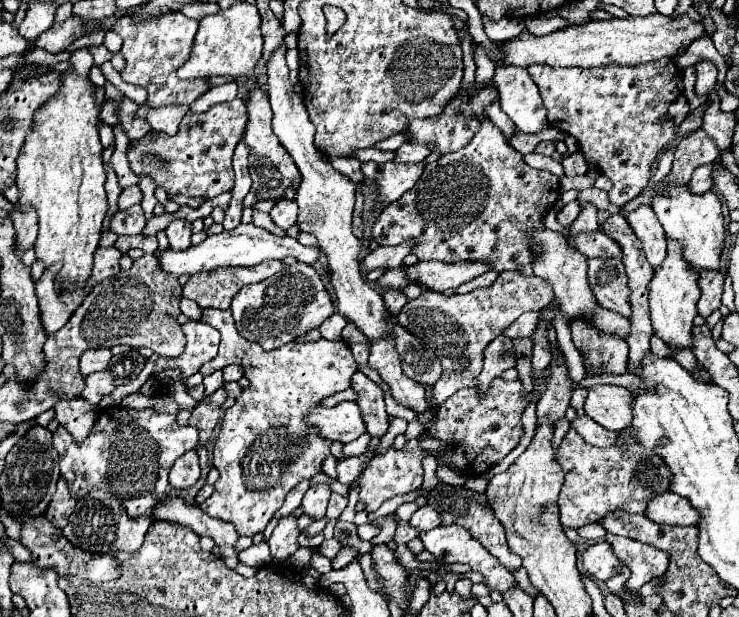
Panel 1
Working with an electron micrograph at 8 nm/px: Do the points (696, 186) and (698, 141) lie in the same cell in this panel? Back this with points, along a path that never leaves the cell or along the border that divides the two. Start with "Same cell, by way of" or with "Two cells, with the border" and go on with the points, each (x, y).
Two cells, with the border (688, 184), (698, 167), (718, 160)

